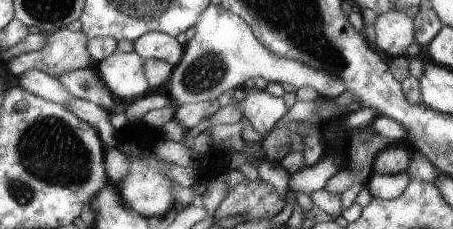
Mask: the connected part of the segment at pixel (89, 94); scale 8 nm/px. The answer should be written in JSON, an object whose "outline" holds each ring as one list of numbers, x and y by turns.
{"outline":[[91,63,83,70,73,70,54,77,61,83,67,93,73,98,87,100,88,102,106,108,108,112,124,113,130,103,125,103,107,89,103,80,99,77,96,64]]}

